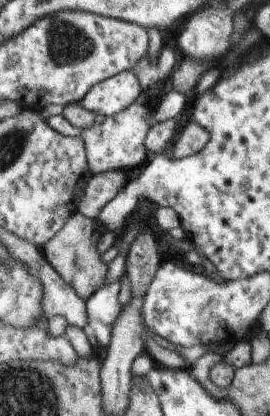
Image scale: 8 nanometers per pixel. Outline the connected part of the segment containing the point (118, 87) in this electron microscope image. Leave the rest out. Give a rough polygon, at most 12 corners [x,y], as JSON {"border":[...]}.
{"border":[[132,70],[95,84],[80,103],[109,117],[130,107],[141,86]]}

